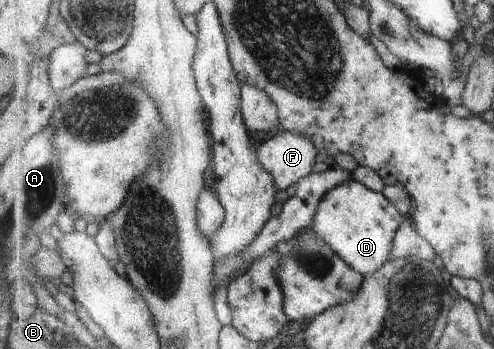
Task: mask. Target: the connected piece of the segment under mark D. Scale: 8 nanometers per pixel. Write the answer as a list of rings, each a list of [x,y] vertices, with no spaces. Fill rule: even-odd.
[[[356,179],[350,180],[336,189],[332,189],[320,203],[314,225],[309,227],[307,231],[316,233],[318,239],[324,239],[346,263],[350,263],[356,271],[360,271],[364,277],[375,274],[376,271],[383,269],[386,262],[393,258],[393,251],[395,250],[395,239],[402,227],[406,223],[406,215],[402,215],[396,205],[384,195],[380,190],[373,190],[364,183]]]

